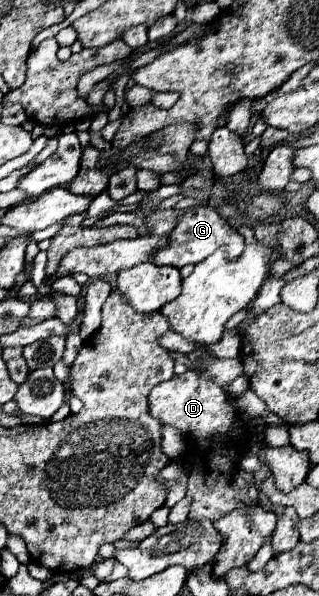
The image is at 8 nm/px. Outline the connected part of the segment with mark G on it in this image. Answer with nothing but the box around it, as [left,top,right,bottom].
[154,207,244,269]

